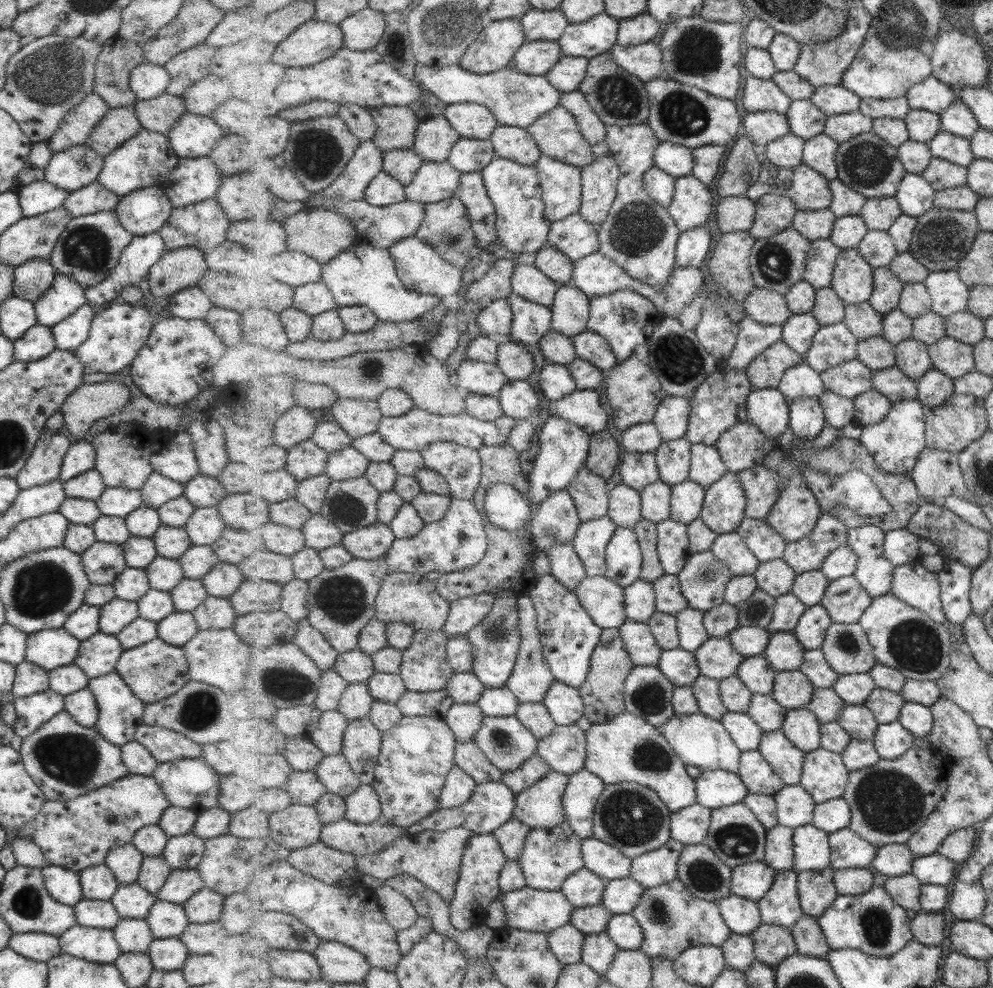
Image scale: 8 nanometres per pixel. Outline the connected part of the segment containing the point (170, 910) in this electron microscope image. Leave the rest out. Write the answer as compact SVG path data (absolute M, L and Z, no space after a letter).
M155 899L144 918L154 939L177 939L190 923L182 905Z

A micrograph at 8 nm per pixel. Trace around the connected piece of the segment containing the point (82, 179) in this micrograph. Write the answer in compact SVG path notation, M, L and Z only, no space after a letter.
M77 144L63 152L52 153L44 181L68 193L96 182L103 159L91 148Z

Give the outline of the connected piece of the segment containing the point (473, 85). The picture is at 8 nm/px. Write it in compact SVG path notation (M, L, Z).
M418 63L416 75L431 98L443 100L446 106L465 102L484 104L494 112L501 125L527 129L562 102L562 92L545 75L519 72L513 64L493 74L479 74L464 69L460 64L441 66Z

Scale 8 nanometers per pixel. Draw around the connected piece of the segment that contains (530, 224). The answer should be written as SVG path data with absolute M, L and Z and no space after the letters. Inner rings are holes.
M496 156L482 171L490 199L495 203L498 219L496 228L500 243L505 246L512 255L521 253L538 253L548 245L548 236L551 223L546 217L546 204L542 197L542 186L540 176L535 166L524 165L508 158Z

